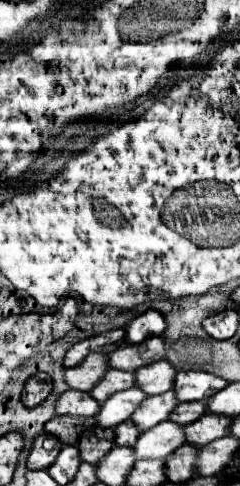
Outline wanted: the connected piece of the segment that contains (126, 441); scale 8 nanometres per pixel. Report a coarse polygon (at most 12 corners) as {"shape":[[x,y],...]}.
{"shape":[[125,421],[115,429],[115,441],[133,447],[141,433],[137,425]]}

